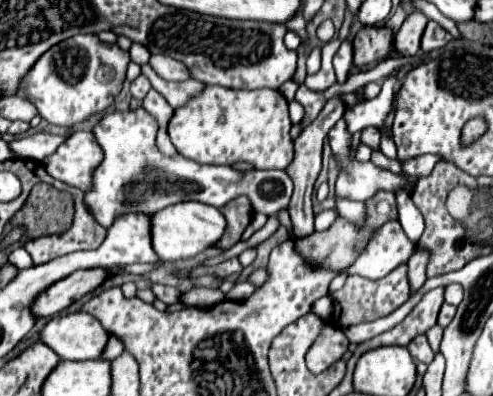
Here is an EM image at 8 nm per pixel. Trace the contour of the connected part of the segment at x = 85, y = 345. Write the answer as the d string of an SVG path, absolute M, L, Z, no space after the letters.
M69 312L53 316L39 332L39 340L59 354L61 360L97 360L109 334L91 314Z

